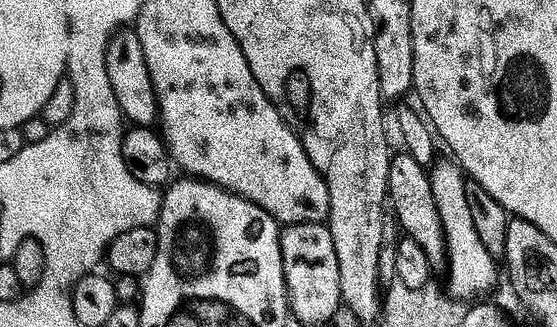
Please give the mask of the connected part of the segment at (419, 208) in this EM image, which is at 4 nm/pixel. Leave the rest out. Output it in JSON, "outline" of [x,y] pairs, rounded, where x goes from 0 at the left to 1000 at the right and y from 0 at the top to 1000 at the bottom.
{"outline":[[[718,462],[706,477],[704,511],[700,517],[700,547],[697,550],[697,590],[702,636],[707,633],[707,651],[720,709],[738,737],[750,743],[758,768],[765,771],[765,786],[772,795],[772,810],[779,829],[794,829],[804,807],[804,746],[799,737],[799,700],[794,694],[792,648],[786,645],[786,627],[781,618],[774,538],[767,514],[738,480],[731,462]]]}

